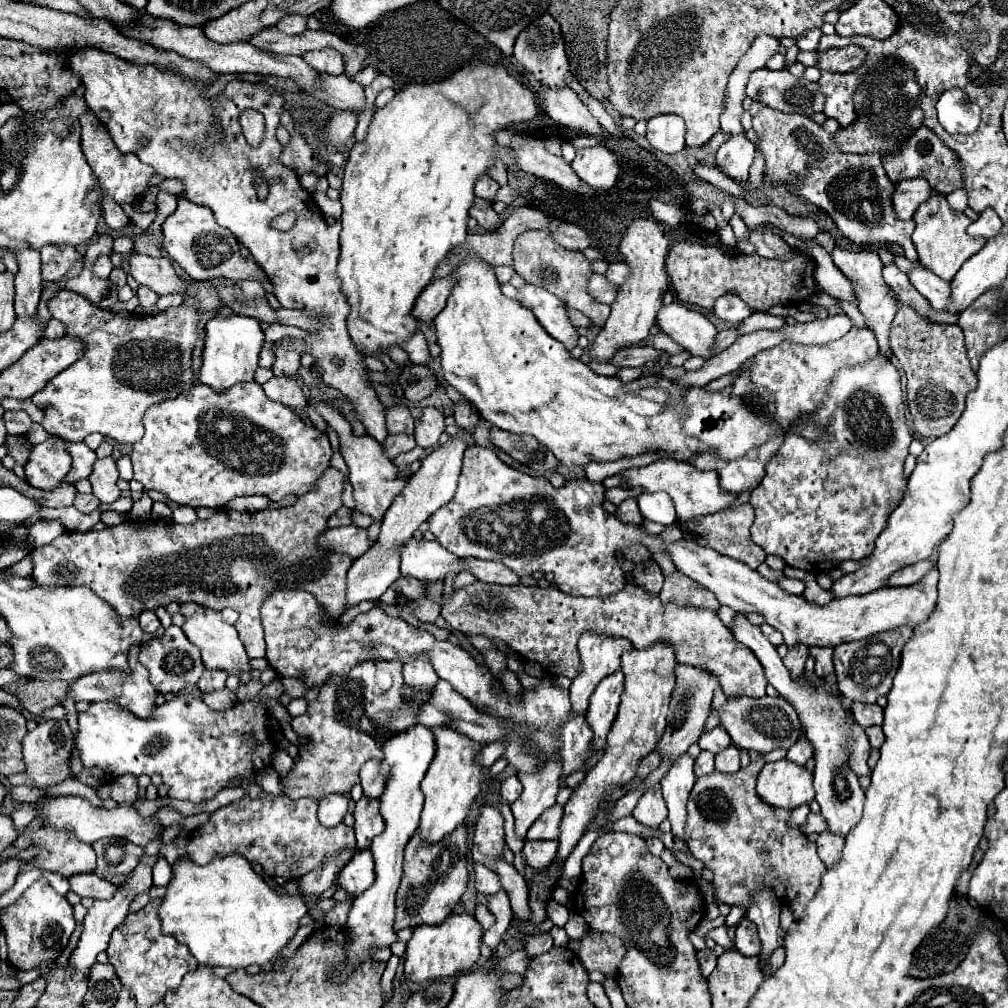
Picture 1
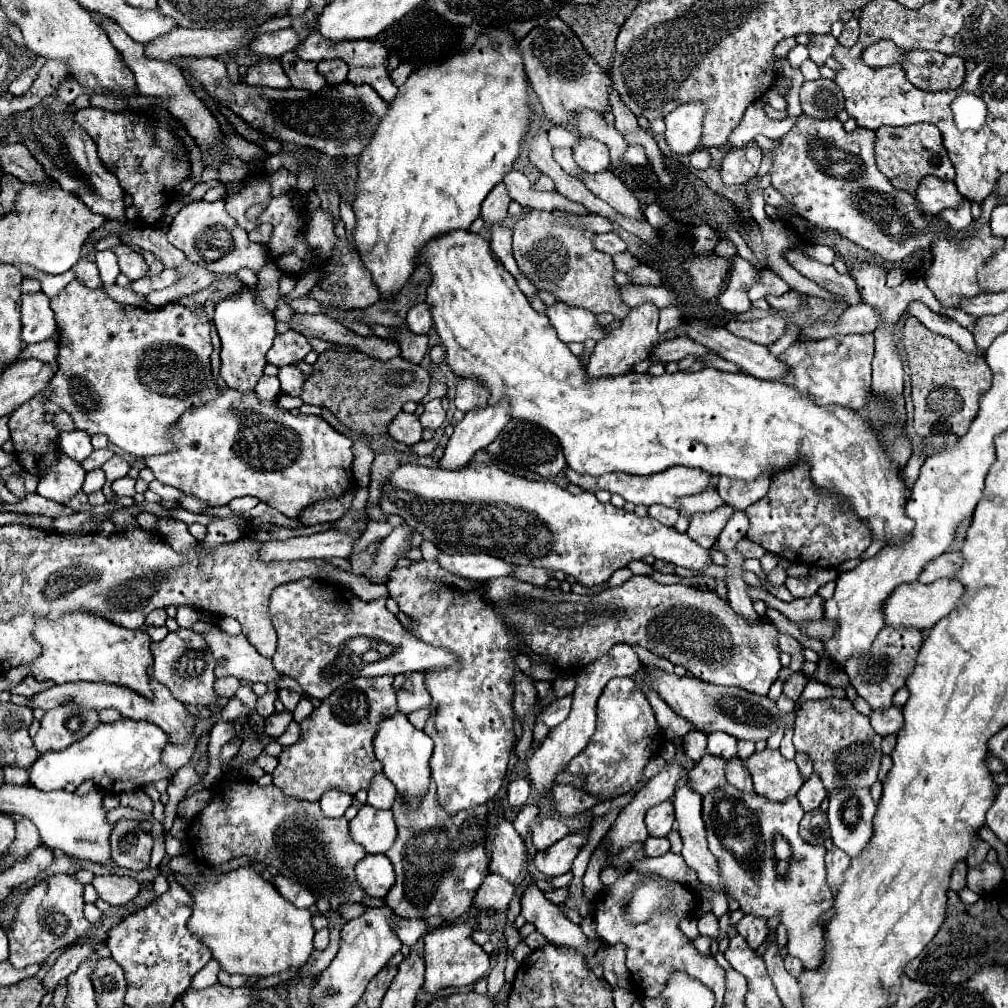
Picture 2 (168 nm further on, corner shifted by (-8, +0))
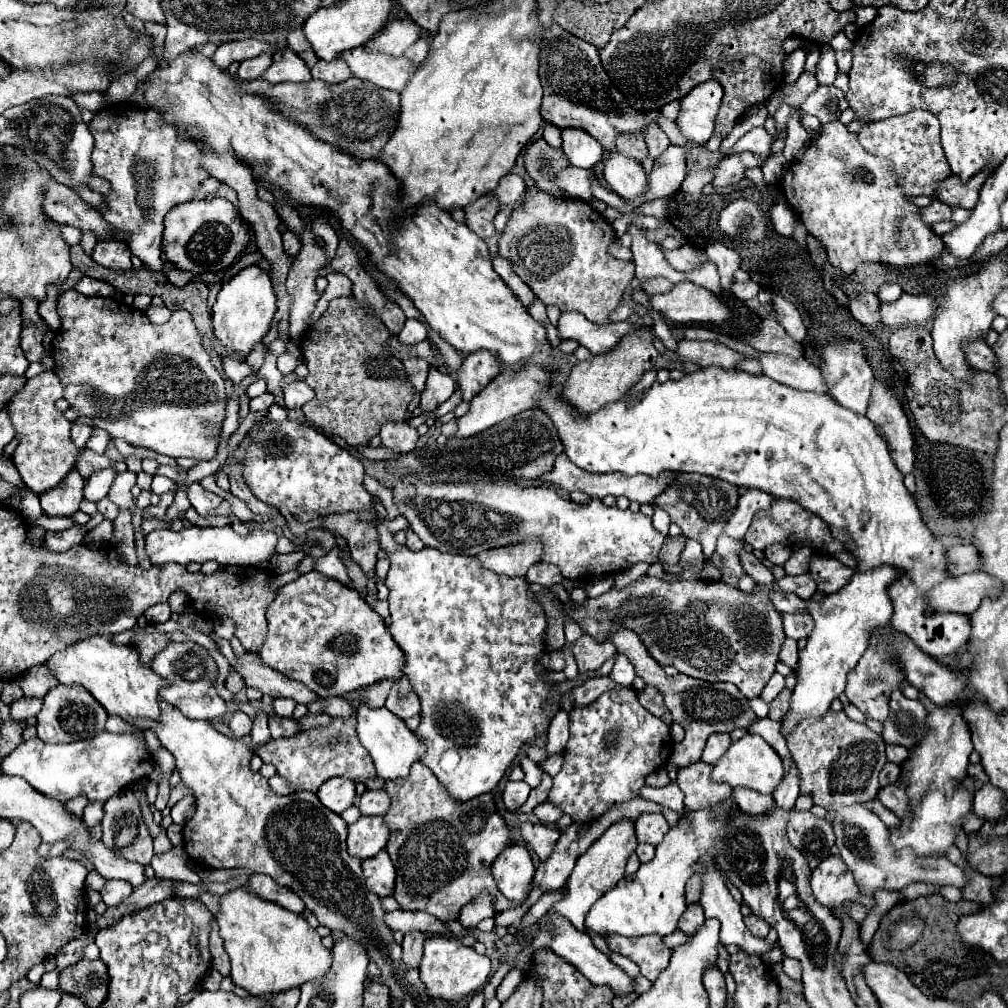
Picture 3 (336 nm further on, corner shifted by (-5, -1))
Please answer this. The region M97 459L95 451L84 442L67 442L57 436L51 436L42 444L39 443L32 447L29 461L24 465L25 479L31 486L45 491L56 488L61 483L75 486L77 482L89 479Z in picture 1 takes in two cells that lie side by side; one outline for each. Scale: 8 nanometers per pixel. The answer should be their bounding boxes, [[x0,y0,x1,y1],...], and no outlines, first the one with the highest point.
[[24,436,72,491],[62,442,98,486]]

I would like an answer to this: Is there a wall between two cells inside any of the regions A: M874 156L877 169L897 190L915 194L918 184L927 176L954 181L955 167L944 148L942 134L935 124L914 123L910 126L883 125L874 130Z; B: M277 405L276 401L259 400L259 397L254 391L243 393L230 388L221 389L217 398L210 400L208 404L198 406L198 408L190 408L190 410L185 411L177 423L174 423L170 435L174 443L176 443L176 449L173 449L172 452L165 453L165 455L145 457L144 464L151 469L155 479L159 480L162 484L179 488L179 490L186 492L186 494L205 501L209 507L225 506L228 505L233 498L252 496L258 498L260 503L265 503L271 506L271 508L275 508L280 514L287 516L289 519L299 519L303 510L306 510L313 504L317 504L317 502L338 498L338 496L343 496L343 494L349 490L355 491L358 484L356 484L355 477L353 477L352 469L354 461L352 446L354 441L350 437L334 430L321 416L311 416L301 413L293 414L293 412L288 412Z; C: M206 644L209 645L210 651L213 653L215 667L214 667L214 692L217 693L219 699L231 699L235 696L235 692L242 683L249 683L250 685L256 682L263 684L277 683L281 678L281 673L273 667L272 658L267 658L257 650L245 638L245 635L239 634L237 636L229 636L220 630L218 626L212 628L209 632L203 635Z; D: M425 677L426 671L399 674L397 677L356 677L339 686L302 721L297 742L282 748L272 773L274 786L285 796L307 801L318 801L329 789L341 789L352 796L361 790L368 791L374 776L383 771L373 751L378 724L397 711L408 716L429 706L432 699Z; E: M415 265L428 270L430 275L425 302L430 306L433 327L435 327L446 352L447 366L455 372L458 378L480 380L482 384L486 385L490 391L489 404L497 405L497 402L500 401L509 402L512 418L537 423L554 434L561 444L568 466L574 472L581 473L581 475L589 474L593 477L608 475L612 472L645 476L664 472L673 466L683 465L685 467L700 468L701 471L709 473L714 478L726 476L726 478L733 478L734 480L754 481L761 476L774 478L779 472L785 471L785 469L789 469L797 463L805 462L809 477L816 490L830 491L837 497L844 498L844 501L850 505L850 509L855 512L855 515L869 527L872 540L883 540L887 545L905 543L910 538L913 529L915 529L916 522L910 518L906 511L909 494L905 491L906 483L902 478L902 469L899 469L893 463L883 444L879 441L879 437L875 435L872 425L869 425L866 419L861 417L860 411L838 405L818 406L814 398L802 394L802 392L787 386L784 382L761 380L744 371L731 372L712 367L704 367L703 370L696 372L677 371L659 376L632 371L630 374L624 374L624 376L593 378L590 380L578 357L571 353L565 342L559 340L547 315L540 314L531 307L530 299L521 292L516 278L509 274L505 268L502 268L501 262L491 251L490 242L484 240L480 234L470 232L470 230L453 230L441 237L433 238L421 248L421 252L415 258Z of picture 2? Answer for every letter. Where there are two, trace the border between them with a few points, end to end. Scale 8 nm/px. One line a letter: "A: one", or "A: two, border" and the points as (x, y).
A: one
B: one
C: two, border (215, 679), (233, 676), (242, 682)
D: two, border (394, 677), (392, 685), (395, 689), (396, 707), (398, 710)
E: one

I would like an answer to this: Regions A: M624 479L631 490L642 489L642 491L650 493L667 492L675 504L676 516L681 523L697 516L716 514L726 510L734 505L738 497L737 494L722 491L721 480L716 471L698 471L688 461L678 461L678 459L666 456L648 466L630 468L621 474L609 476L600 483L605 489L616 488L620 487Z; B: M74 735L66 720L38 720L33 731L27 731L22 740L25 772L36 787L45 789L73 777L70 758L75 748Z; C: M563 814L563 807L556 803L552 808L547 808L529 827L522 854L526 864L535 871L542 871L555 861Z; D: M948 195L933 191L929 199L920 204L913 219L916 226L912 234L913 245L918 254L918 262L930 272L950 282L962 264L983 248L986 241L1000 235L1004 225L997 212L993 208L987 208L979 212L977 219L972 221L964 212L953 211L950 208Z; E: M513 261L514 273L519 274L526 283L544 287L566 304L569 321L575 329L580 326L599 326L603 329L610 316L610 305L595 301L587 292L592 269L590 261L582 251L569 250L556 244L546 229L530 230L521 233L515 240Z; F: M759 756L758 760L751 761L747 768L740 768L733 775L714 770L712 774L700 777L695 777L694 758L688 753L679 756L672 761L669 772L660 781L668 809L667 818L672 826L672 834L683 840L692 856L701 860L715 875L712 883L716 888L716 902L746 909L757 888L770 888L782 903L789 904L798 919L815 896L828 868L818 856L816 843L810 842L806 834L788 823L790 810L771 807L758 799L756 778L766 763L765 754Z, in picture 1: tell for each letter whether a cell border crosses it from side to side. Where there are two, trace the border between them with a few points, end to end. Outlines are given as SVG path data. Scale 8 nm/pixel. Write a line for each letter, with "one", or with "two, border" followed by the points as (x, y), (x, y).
A: one
B: one
C: two, border (526, 839), (542, 839), (557, 839)
D: two, border (972, 221), (966, 228), (966, 232), (976, 238), (982, 237), (986, 240)
E: two, border (566, 306), (568, 305), (580, 311), (592, 325)
F: two, border (696, 777), (685, 804), (684, 841)

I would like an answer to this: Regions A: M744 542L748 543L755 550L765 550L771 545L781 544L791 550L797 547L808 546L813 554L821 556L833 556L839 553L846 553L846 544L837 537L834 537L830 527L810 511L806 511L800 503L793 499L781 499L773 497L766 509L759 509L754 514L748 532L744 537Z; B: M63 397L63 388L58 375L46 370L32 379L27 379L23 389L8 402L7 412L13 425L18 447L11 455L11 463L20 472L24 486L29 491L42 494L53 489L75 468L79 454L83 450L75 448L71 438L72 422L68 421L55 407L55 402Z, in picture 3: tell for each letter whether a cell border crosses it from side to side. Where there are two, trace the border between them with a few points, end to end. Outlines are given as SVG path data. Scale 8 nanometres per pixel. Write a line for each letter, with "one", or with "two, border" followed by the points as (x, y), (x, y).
A: one
B: one

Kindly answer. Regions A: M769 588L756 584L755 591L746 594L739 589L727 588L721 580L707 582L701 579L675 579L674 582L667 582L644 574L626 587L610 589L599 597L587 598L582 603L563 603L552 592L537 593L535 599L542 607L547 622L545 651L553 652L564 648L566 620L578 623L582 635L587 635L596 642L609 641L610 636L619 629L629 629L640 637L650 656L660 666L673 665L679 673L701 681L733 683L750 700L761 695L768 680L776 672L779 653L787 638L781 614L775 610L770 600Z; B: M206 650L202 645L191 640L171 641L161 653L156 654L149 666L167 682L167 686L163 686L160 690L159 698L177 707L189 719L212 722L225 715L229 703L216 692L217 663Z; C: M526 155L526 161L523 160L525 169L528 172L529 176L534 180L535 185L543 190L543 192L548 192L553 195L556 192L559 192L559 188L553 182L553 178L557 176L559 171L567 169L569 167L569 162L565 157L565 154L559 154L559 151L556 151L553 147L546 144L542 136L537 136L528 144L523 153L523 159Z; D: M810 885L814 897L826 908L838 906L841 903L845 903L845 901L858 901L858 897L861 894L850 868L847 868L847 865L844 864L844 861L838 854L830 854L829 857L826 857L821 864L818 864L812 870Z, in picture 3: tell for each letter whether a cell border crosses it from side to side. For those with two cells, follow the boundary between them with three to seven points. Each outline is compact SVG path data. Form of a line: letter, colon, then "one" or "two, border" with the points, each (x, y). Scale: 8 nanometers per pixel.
A: one
B: one
C: one
D: one

